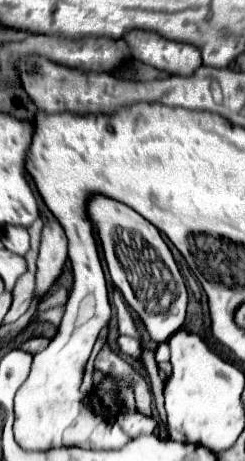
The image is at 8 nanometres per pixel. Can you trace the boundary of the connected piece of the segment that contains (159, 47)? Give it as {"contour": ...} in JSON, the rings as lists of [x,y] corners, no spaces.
{"contour":[[[131,31],[125,35],[125,41],[133,59],[139,59],[159,71],[167,71],[169,75],[191,77],[197,67],[201,67],[199,49],[193,45],[167,41],[155,33],[145,31]]]}

